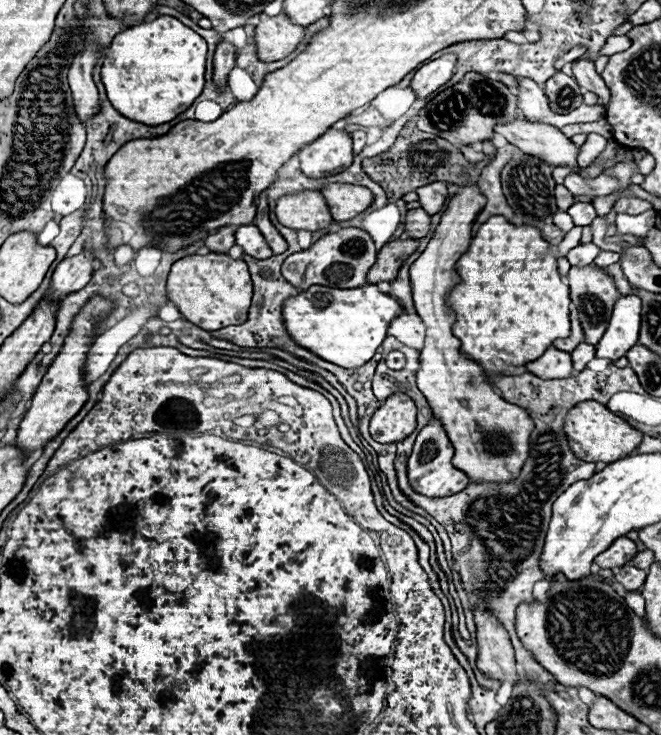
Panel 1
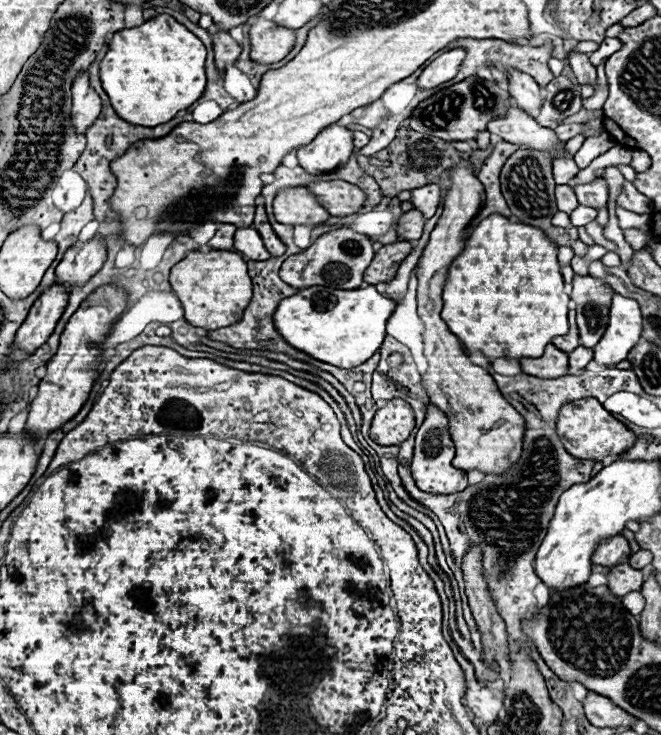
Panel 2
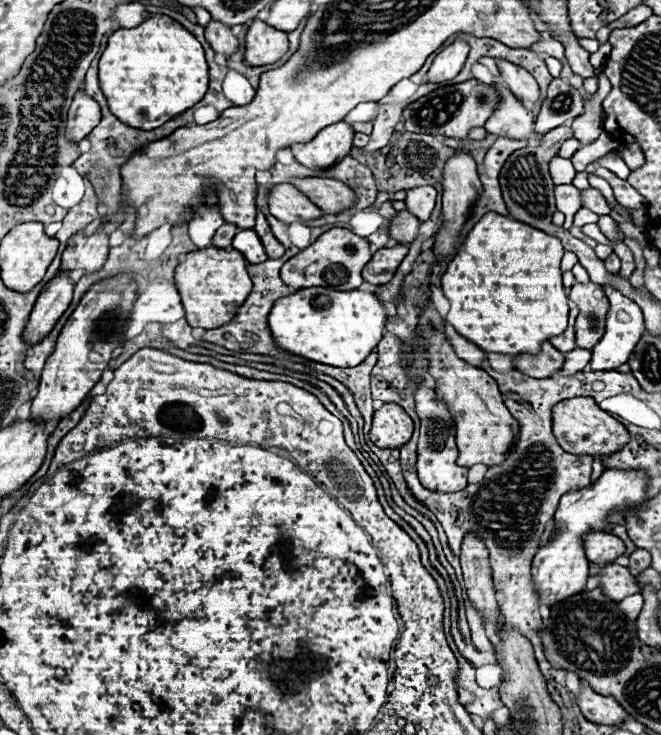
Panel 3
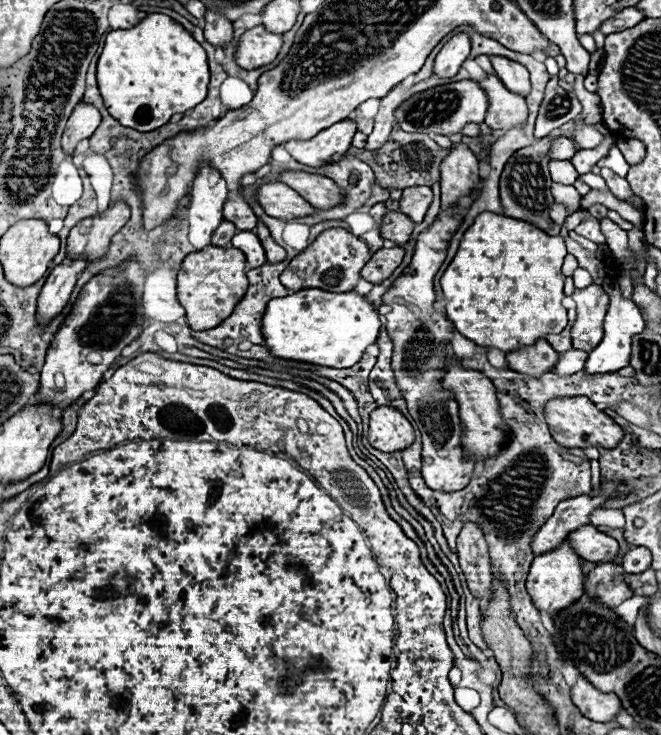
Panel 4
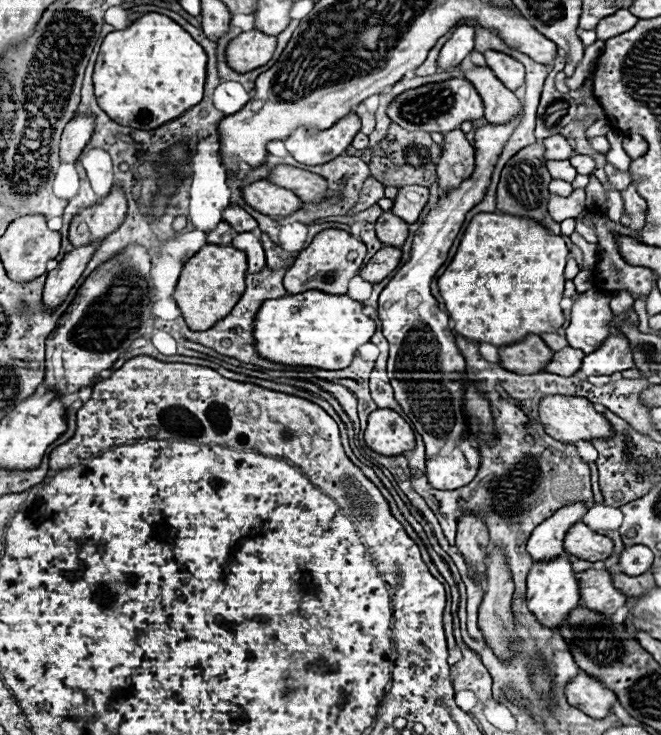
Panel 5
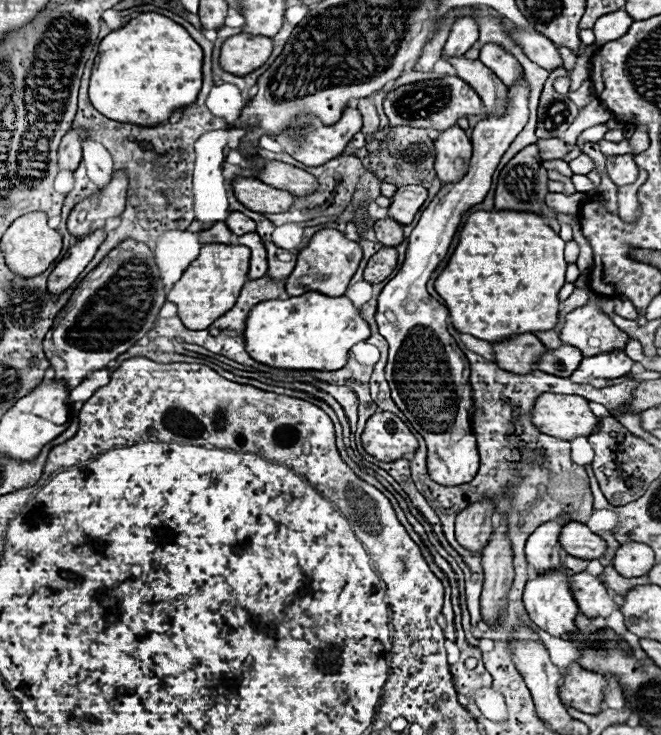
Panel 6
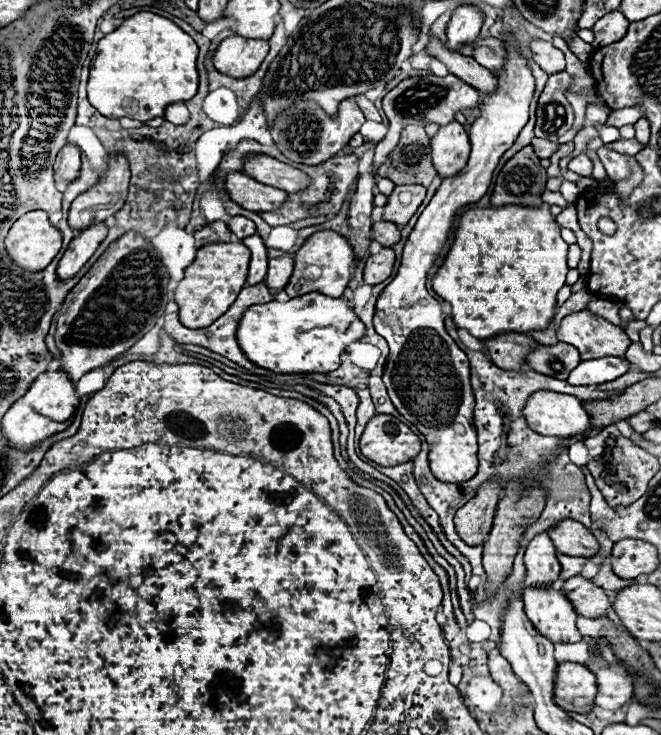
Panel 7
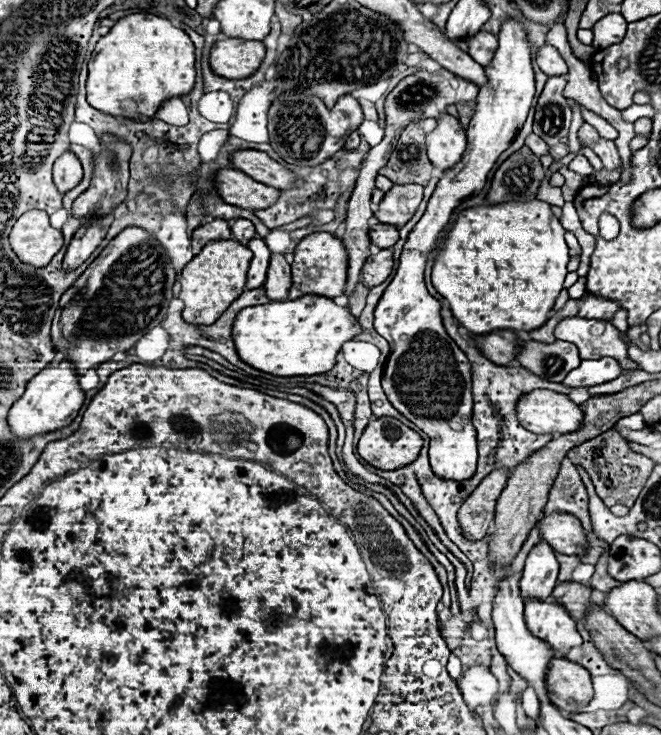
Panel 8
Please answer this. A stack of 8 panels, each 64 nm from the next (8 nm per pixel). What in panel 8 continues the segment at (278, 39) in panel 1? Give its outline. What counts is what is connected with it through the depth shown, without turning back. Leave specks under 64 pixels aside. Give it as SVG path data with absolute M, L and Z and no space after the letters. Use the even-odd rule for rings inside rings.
M226 38L214 42L210 50L210 68L214 74L222 78L248 78L254 74L264 60L266 48L258 40L242 40L242 38Z

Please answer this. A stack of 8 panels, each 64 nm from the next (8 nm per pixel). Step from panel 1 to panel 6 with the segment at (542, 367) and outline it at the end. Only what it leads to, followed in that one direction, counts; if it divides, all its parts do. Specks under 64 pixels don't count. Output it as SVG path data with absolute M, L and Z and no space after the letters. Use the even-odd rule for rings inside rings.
M518 334L502 342L492 342L492 350L496 356L496 364L502 370L516 374L532 372L538 356L546 352L542 342L538 342L534 334Z

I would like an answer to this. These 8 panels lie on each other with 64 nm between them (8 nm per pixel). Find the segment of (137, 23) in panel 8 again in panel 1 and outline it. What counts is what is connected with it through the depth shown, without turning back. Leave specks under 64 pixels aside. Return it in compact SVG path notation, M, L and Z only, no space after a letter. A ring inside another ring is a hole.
M158 16L152 22L142 22L132 28L124 28L114 36L110 44L110 54L102 62L102 82L106 86L108 100L112 106L134 122L142 122L146 126L158 126L162 122L170 122L180 112L188 110L192 102L204 90L204 60L206 60L206 42L194 30L184 26L172 16Z

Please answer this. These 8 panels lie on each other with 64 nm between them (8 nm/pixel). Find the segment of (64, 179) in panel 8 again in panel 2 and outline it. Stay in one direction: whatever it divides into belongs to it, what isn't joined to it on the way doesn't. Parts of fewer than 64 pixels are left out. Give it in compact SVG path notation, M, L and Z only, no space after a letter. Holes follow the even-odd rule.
M82 72L72 86L72 112L70 112L70 122L76 130L76 134L84 134L88 126L94 124L94 120L100 116L100 98L98 94L90 88L88 74Z

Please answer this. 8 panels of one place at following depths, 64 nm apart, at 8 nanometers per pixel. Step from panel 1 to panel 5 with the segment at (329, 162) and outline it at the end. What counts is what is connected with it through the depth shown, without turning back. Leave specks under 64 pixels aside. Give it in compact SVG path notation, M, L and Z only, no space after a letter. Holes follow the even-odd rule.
M350 112L340 118L332 128L318 130L308 134L304 126L294 130L286 140L286 150L306 166L320 166L334 158L338 158L352 142L352 138L360 132L360 118Z

